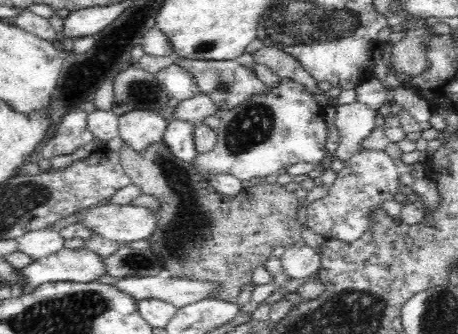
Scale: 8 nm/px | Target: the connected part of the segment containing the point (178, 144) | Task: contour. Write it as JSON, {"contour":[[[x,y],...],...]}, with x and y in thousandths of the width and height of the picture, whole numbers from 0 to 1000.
{"contour":[[[382,353],[365,374],[356,419],[373,440],[373,455],[397,479],[417,485],[439,473],[426,440],[426,380],[417,359]]]}

